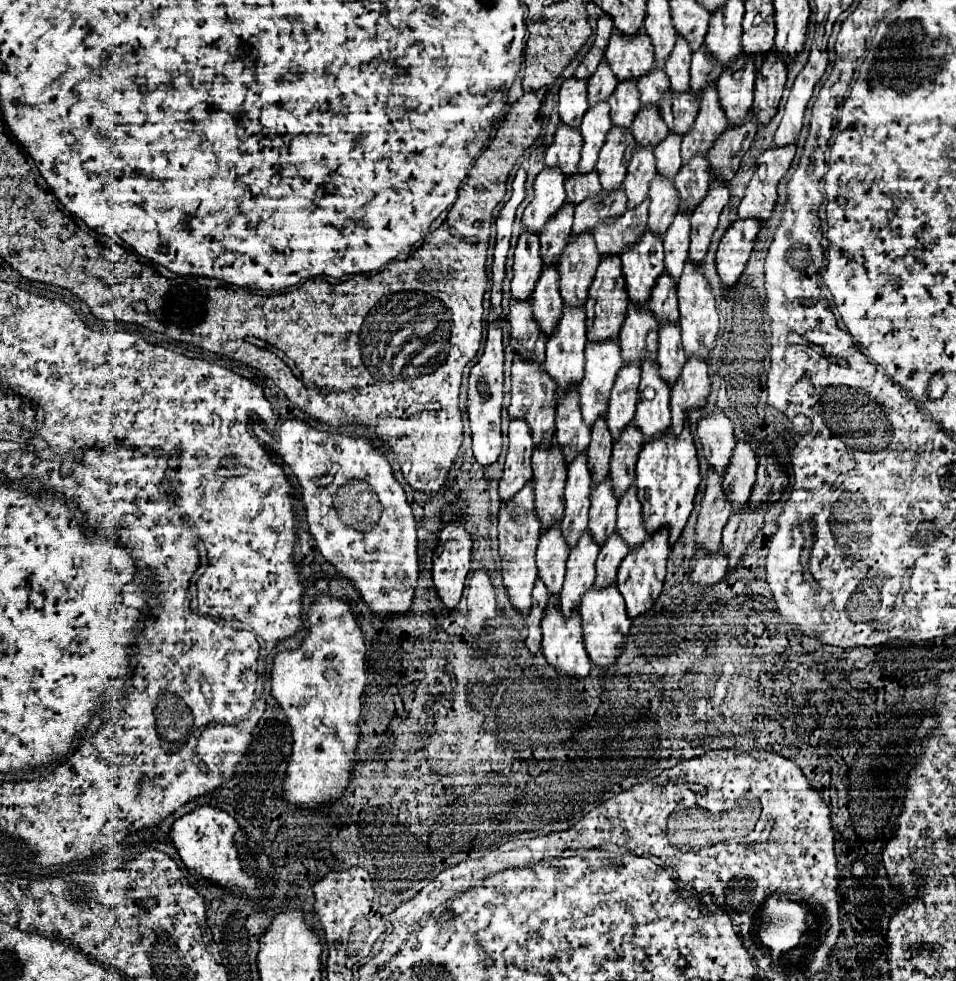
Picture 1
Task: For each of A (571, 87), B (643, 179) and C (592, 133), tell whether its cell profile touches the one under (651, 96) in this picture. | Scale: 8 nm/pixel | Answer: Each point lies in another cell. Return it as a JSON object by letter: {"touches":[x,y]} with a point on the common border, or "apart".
{"A":"apart","B":"apart","C":"apart"}

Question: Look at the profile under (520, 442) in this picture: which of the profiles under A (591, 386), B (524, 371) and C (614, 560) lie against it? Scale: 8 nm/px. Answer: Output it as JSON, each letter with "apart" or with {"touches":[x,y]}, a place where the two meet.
{"A":"apart","B":{"touches":[528,429]},"C":"apart"}

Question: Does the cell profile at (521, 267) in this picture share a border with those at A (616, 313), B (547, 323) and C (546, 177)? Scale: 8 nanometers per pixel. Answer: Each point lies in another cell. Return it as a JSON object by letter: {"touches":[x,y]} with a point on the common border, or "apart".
{"A":"apart","B":{"touches":[536,283]},"C":{"touches":[532,233]}}

